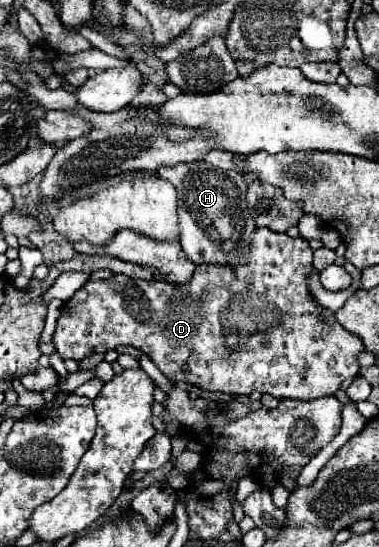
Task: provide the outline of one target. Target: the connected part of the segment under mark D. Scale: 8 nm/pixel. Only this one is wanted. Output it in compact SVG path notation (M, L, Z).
M257 228L251 240L251 250L249 250L249 264L241 266L241 268L227 268L227 266L197 266L195 276L189 284L185 286L169 286L163 280L133 280L129 276L123 274L115 274L109 280L87 280L85 286L81 290L75 292L75 296L71 300L67 300L61 308L61 316L59 316L59 326L55 330L55 346L57 352L61 354L63 360L71 358L81 362L83 358L101 352L105 354L107 350L115 350L117 346L133 346L139 348L141 352L145 352L153 364L167 376L169 382L177 384L177 382L185 382L203 390L211 390L211 392L225 392L225 394L251 394L253 390L259 390L263 394L271 394L275 398L297 398L297 400L313 400L313 398L321 398L321 396L331 396L339 390L341 382L347 378L355 378L359 374L359 366L357 366L357 356L363 350L363 342L357 334L347 332L335 318L335 314L317 304L317 300L311 296L309 286L307 286L307 278L313 270L313 250L309 246L309 242L301 236L291 238L287 234L279 234L279 232L271 232L267 228Z

